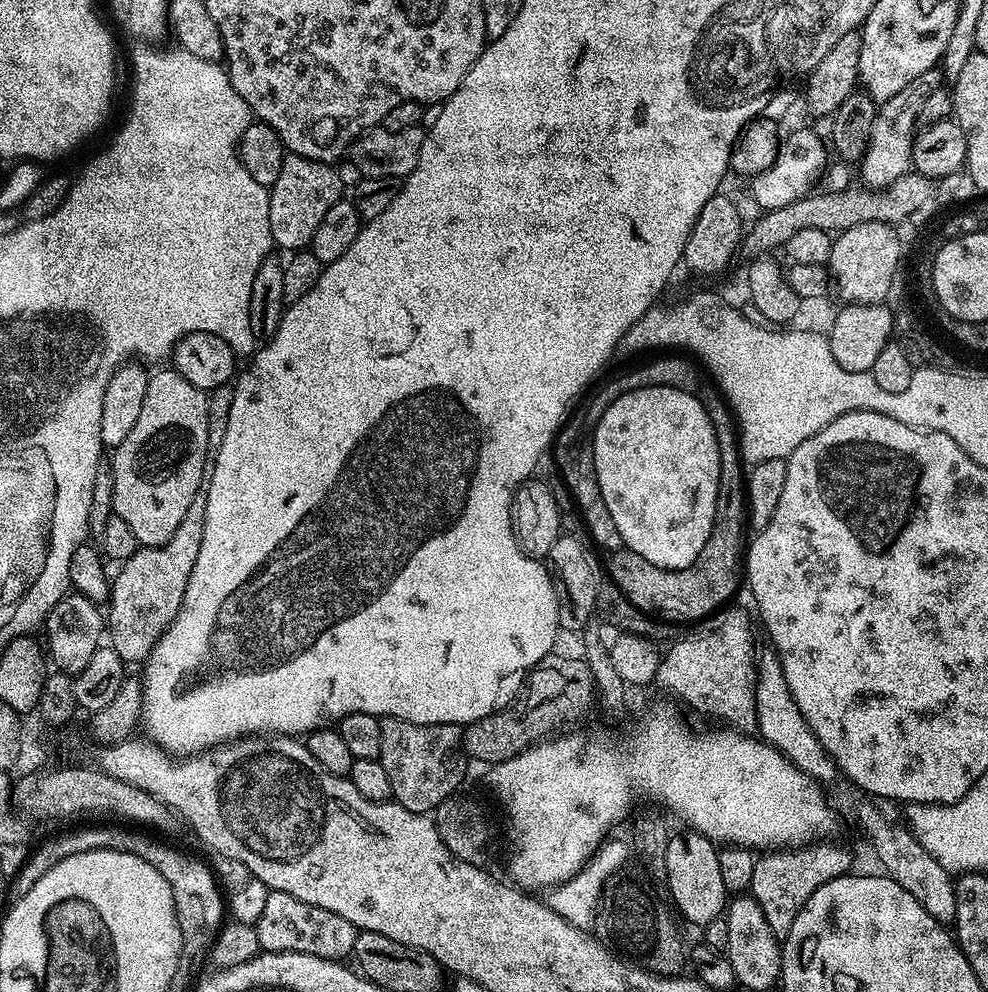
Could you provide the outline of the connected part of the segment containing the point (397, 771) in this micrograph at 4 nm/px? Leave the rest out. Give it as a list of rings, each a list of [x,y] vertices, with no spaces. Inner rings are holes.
[[[393,716],[380,717],[382,750],[379,762],[390,777],[392,800],[411,812],[431,813],[464,780],[466,753],[459,724],[415,724]]]

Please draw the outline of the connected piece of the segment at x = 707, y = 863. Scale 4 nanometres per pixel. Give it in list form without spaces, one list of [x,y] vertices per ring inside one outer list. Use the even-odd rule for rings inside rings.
[[[684,830],[681,836],[673,835],[666,846],[666,870],[668,882],[666,892],[676,903],[675,911],[685,916],[692,924],[703,926],[723,917],[730,893],[722,886],[722,874],[718,871],[718,848],[701,832]]]

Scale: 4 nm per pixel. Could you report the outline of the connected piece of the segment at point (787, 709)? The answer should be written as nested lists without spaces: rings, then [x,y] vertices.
[[[761,651],[756,658],[756,722],[759,737],[783,753],[813,781],[825,782],[824,780],[834,779],[838,776],[838,769],[832,761],[832,755],[818,742],[809,724],[802,718],[802,710],[798,710],[794,694],[790,694],[790,686],[786,686],[779,656],[775,651],[767,651]]]

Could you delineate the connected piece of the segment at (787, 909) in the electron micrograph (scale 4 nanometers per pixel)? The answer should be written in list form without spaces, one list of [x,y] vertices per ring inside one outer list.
[[[813,842],[783,850],[768,850],[757,859],[750,895],[758,902],[758,906],[762,906],[762,914],[766,914],[766,922],[770,922],[770,930],[774,930],[778,938],[790,934],[794,918],[798,918],[802,906],[806,906],[810,894],[814,894],[818,886],[853,871],[851,854],[840,844],[828,843],[832,842]]]

